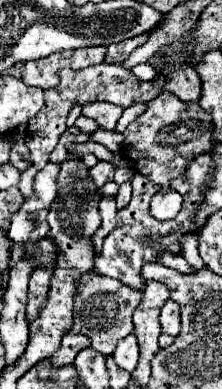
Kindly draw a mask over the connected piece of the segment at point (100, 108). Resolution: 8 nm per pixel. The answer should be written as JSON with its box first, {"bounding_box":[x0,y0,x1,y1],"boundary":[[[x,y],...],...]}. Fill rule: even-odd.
{"bounding_box":[82,101,122,129],"boundary":[[[94,101],[94,103],[86,103],[82,107],[82,115],[94,119],[100,125],[100,129],[112,129],[122,115],[122,107],[116,107],[114,103]]]}

